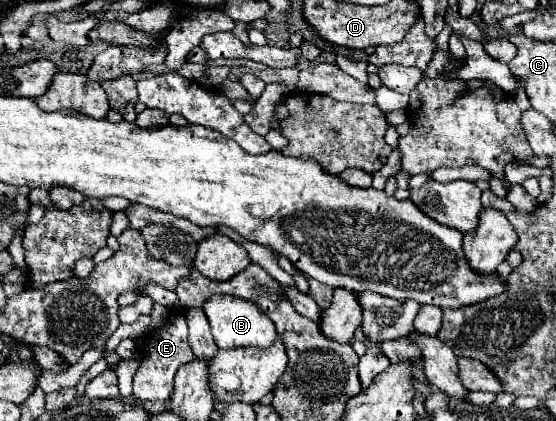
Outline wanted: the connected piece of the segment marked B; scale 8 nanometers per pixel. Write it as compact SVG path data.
M211 296L203 310L205 310L207 318L209 318L215 344L221 350L231 350L231 348L267 350L277 340L275 324L261 310L257 310L255 304L249 304L249 302L241 300L241 298L235 298L235 296Z

